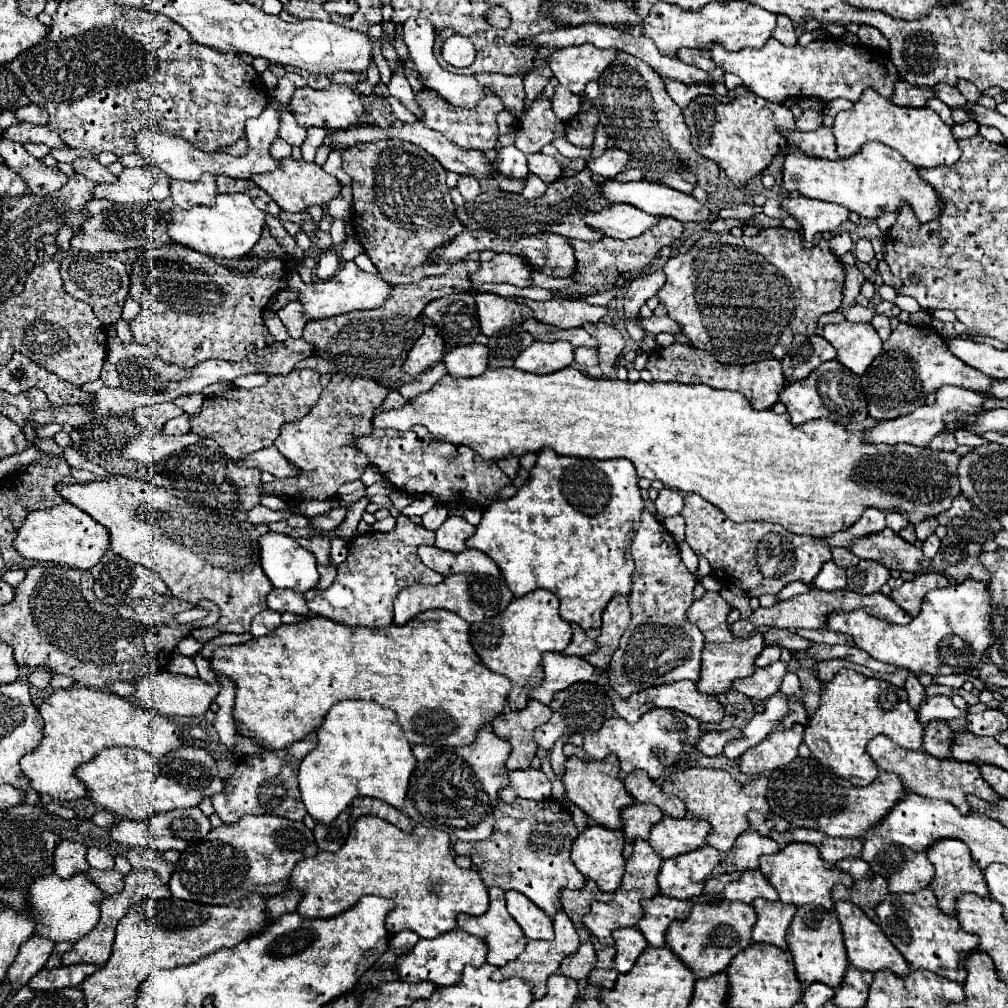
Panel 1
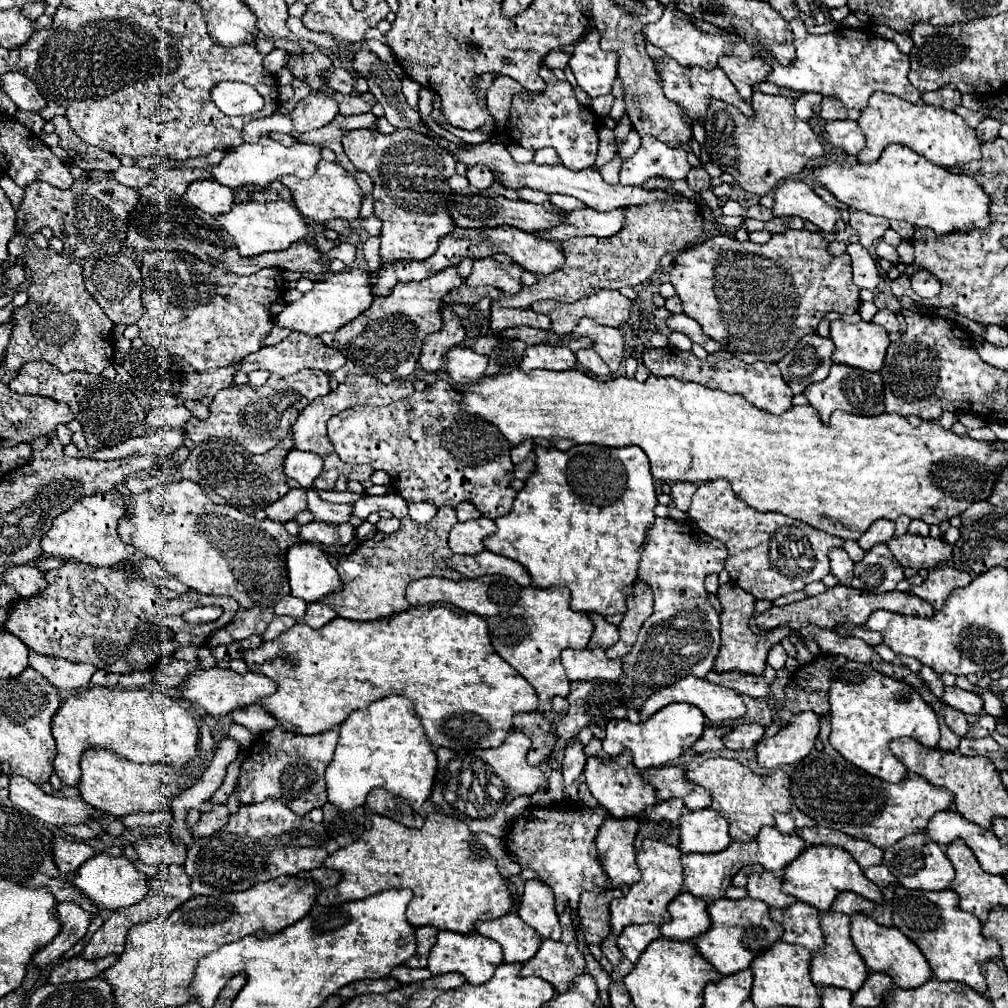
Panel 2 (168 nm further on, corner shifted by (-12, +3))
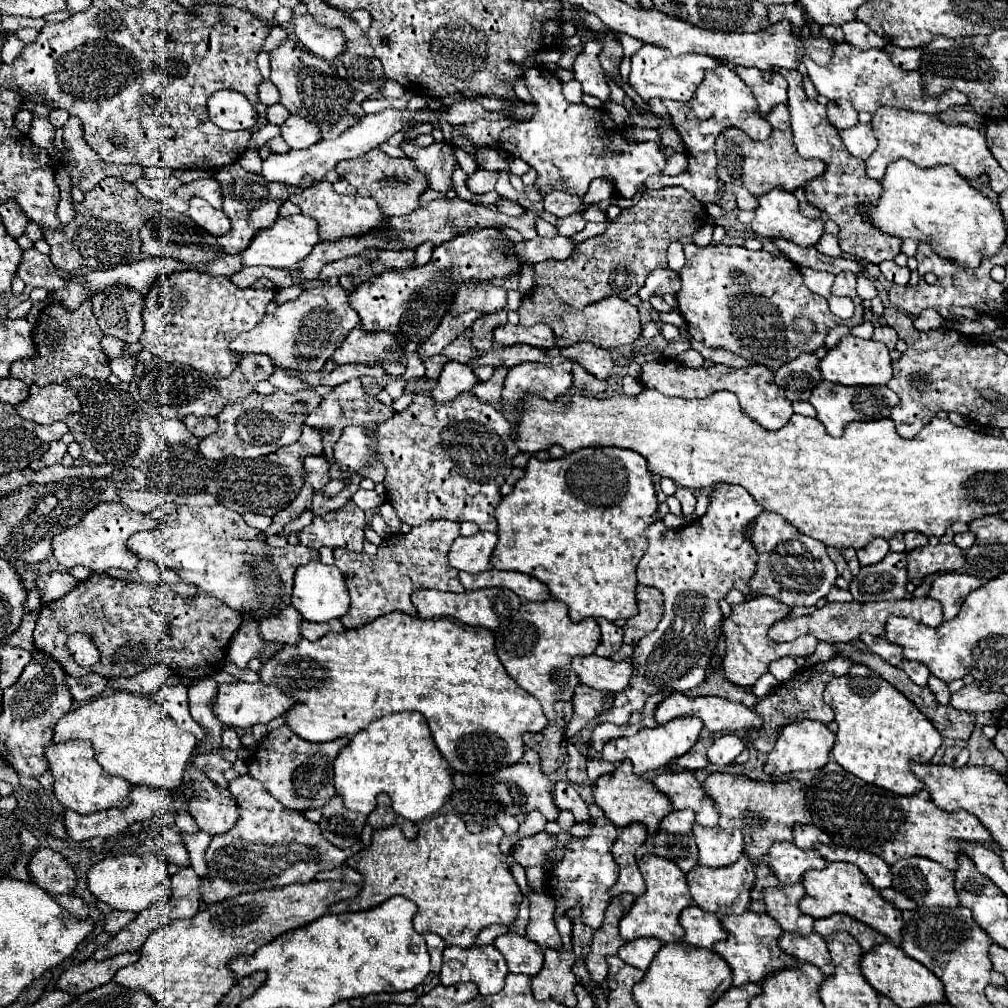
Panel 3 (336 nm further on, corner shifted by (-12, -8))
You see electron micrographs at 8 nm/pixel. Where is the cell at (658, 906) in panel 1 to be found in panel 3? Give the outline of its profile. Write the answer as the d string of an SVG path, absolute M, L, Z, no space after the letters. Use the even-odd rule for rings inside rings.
M691 905L687 909L681 911L679 923L685 931L683 935L683 943L693 945L693 947L705 947L711 949L713 943L723 941L727 935L721 929L719 917L715 913L707 913L701 911L699 907Z

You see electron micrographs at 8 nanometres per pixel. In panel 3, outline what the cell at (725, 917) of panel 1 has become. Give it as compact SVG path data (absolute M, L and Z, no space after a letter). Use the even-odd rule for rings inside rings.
M745 911L741 915L723 915L721 925L727 931L727 939L713 945L713 951L721 955L733 973L733 985L739 987L743 983L759 983L767 973L779 971L783 967L797 967L799 961L785 951L779 949L777 937L781 935L781 927L767 913Z

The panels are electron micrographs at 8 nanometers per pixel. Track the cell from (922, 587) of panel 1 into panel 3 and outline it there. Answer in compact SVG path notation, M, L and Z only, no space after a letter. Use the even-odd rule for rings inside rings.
M943 573L933 581L929 597L941 603L943 617L949 621L959 613L965 597L977 587L981 587L981 583L979 583L979 579L973 579L971 575Z

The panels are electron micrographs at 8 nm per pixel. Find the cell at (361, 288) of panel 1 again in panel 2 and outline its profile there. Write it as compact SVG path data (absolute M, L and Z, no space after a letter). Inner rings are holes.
M351 268L339 274L329 274L327 278L313 284L309 292L305 292L299 300L285 304L283 312L273 316L271 322L279 328L289 328L293 332L301 332L307 336L319 336L323 332L337 332L347 322L355 320L363 314L373 302L369 272L361 268Z

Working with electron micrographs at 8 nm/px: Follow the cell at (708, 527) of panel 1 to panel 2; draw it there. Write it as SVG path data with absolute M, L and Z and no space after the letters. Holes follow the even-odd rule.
M721 478L697 488L689 518L695 520L703 532L727 546L729 558L725 570L731 581L757 600L777 600L789 592L803 590L811 582L823 580L831 572L829 552L835 546L843 546L841 538L815 530L801 520L793 520L779 512L757 512L735 498L731 484Z

